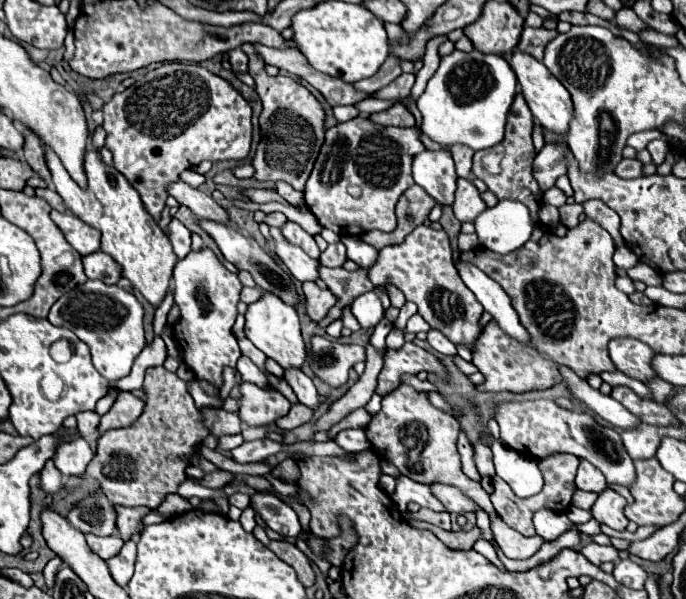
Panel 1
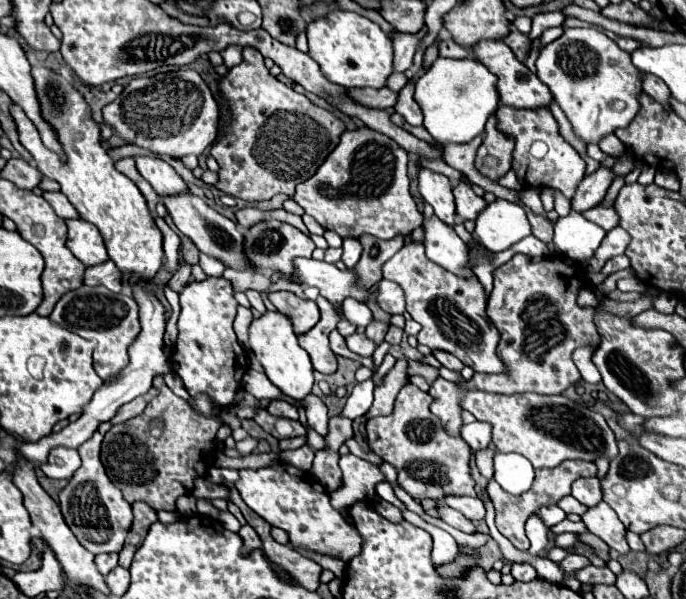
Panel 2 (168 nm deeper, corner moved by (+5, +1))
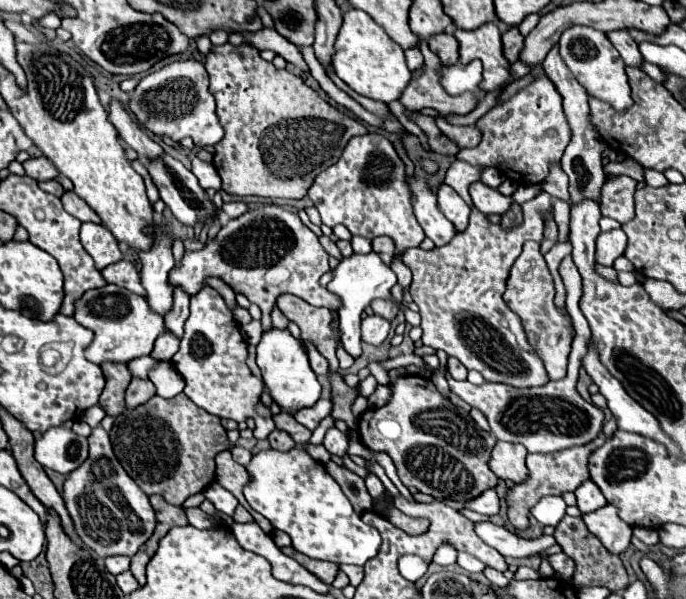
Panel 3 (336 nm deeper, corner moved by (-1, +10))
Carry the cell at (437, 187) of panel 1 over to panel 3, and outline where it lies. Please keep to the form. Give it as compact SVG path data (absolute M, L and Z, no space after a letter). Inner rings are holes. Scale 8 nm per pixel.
M441 184L437 196L439 196L441 212L453 222L457 232L463 232L469 224L469 212L471 212L467 202L463 202L463 198L447 184Z

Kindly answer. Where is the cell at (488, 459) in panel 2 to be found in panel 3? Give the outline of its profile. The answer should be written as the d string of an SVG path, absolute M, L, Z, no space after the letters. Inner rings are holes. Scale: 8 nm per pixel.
M497 442L489 466L495 472L495 476L519 484L523 482L523 478L527 478L525 456L527 456L525 446L511 444L511 442Z

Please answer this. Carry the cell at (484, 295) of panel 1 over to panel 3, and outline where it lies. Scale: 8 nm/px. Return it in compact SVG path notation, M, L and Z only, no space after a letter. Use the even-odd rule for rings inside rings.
M405 176L411 190L413 214L427 238L435 242L435 246L445 246L455 236L455 226L443 216L437 204L437 194L431 192L427 180L423 176Z

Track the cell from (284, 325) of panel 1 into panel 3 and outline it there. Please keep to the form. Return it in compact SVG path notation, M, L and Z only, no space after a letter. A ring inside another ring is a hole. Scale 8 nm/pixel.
M271 328L269 332L263 334L257 346L257 366L261 370L261 378L265 382L265 388L269 390L269 396L283 412L293 416L297 410L311 408L319 400L321 386L317 382L317 376L313 374L309 358L301 348L299 340L295 340L289 330Z

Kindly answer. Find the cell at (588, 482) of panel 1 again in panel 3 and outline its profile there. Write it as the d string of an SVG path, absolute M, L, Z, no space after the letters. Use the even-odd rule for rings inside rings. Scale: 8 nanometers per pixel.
M591 480L583 482L583 486L579 486L579 490L575 490L575 496L577 496L577 508L581 510L581 516L595 512L595 510L603 508L603 504L607 504L601 490Z

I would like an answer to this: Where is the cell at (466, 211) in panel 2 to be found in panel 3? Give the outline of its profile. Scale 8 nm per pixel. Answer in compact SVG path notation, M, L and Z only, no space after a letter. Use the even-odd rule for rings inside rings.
M483 182L471 184L469 194L477 210L481 210L483 214L505 214L513 204L513 198L503 196L499 190L489 188Z

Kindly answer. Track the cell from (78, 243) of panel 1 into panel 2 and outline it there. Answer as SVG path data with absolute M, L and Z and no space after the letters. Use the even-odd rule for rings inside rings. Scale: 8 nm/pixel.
M67 219L67 247L87 267L107 261L107 251L101 233L95 225L83 219Z

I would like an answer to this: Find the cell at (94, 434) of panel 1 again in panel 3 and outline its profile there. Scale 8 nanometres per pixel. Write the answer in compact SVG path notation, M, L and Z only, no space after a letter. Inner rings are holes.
M101 426L89 436L89 458L67 476L63 500L83 546L93 550L99 558L117 554L133 556L155 530L157 518L149 496L143 494L135 480L123 470L113 454L109 434Z

